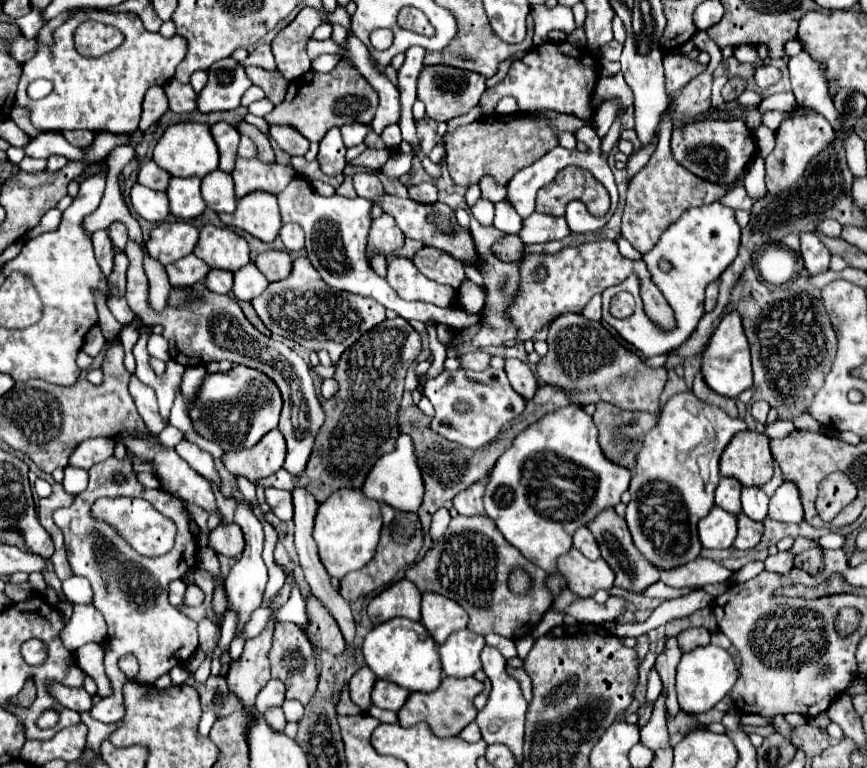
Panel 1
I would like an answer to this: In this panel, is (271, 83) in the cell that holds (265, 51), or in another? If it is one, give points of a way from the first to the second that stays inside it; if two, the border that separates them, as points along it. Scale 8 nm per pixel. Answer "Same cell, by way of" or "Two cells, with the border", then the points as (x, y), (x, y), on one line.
Two cells, with the border (244, 68), (249, 66), (258, 66), (274, 73), (277, 71)

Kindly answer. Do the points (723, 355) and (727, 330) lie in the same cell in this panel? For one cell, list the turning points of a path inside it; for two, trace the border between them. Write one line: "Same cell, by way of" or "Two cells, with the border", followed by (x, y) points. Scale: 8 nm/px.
Same cell, by way of (724, 343)

